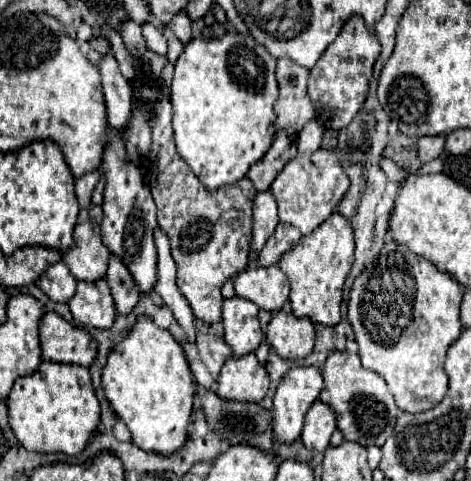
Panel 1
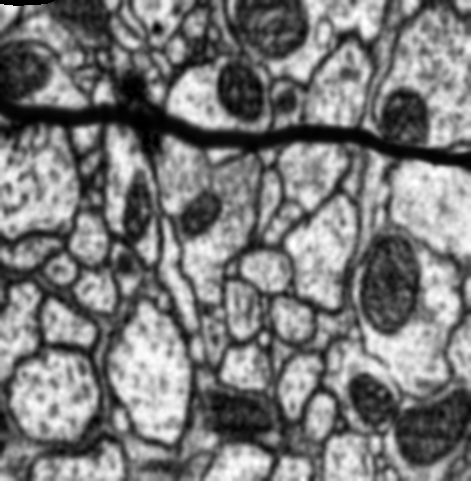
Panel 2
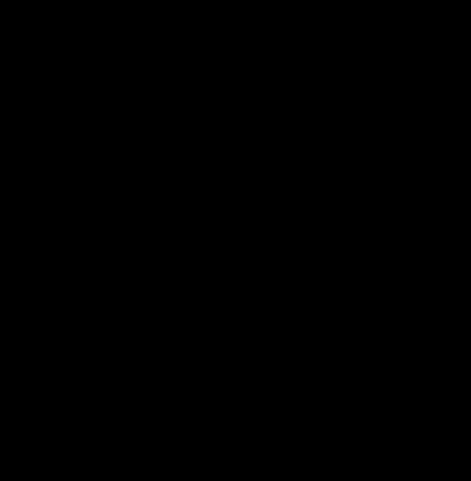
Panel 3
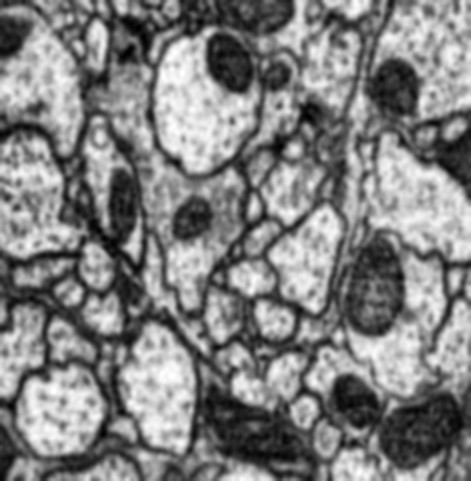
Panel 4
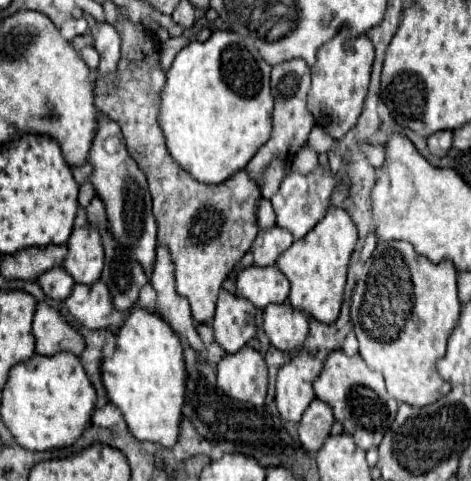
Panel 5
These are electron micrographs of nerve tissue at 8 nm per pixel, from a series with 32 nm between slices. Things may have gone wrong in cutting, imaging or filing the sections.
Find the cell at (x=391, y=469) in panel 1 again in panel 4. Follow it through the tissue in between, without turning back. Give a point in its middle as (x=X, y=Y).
(x=412, y=439)

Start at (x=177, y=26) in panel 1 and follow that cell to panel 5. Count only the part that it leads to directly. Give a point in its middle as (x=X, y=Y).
(x=185, y=15)

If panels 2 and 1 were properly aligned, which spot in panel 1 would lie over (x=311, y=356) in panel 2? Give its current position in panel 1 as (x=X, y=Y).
(x=308, y=368)

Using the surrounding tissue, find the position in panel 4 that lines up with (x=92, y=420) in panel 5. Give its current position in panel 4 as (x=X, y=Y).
(x=104, y=428)

